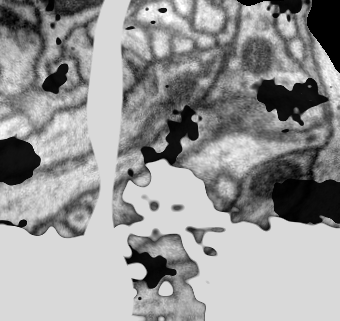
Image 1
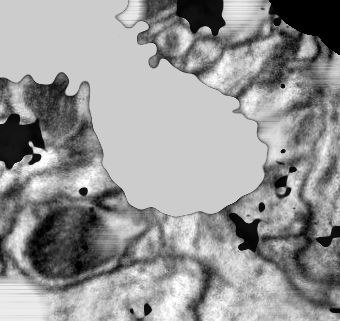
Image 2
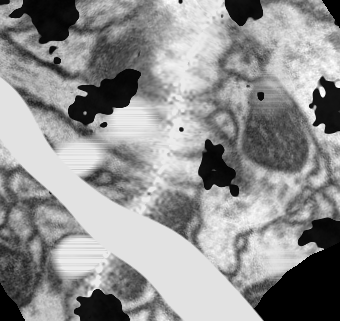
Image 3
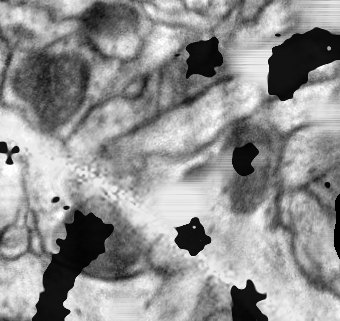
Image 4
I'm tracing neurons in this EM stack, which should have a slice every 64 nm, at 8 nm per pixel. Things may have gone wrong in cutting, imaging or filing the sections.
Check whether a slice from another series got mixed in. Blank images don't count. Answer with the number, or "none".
none

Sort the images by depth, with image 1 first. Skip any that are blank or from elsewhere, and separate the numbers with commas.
1, 2, 3, 4

